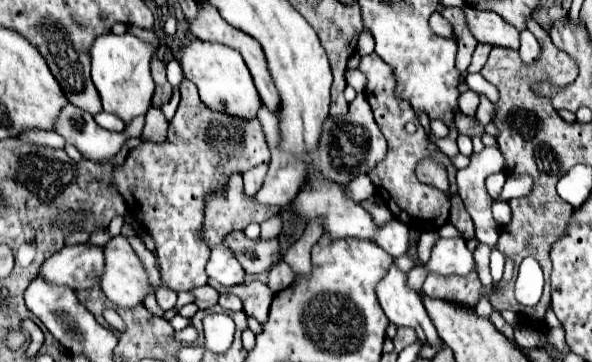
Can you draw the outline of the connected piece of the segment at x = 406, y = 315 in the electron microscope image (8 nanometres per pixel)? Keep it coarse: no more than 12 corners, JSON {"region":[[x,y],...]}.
{"region":[[396,263],[376,285],[392,323],[426,343],[438,333]]}

